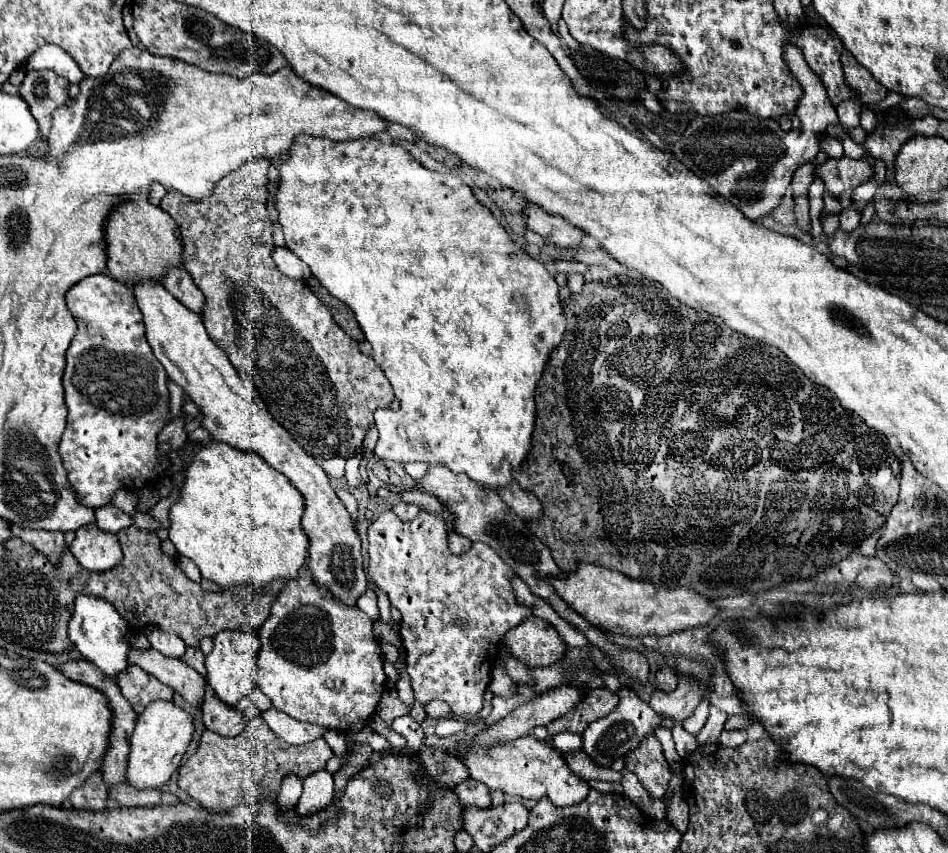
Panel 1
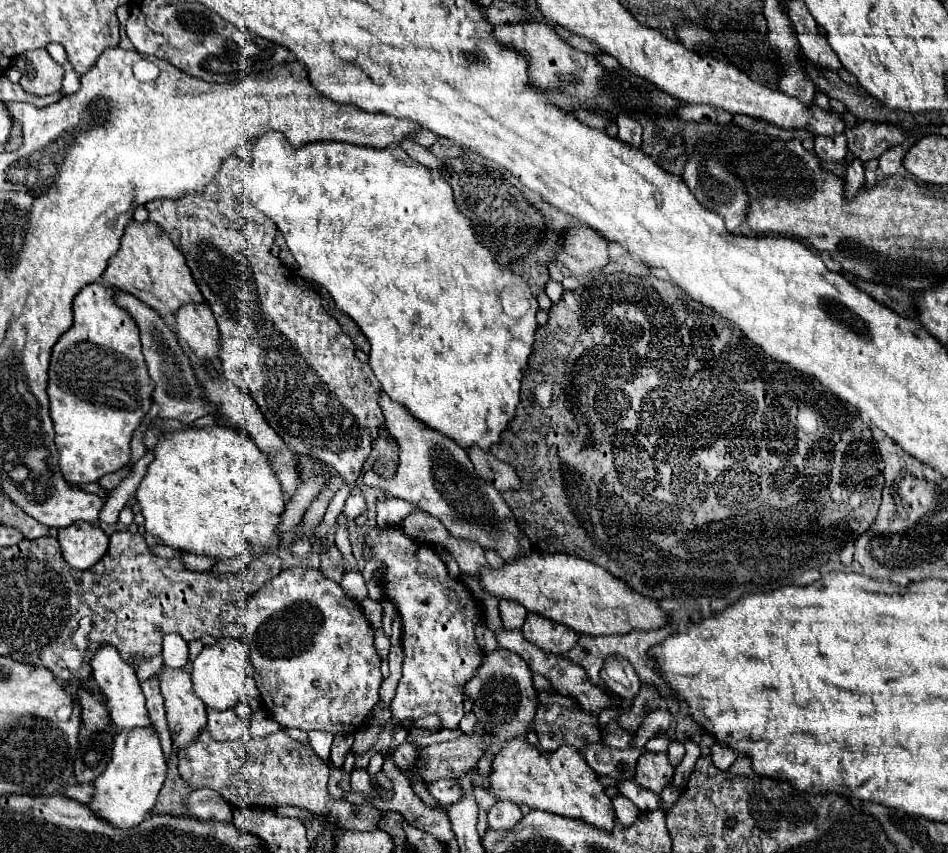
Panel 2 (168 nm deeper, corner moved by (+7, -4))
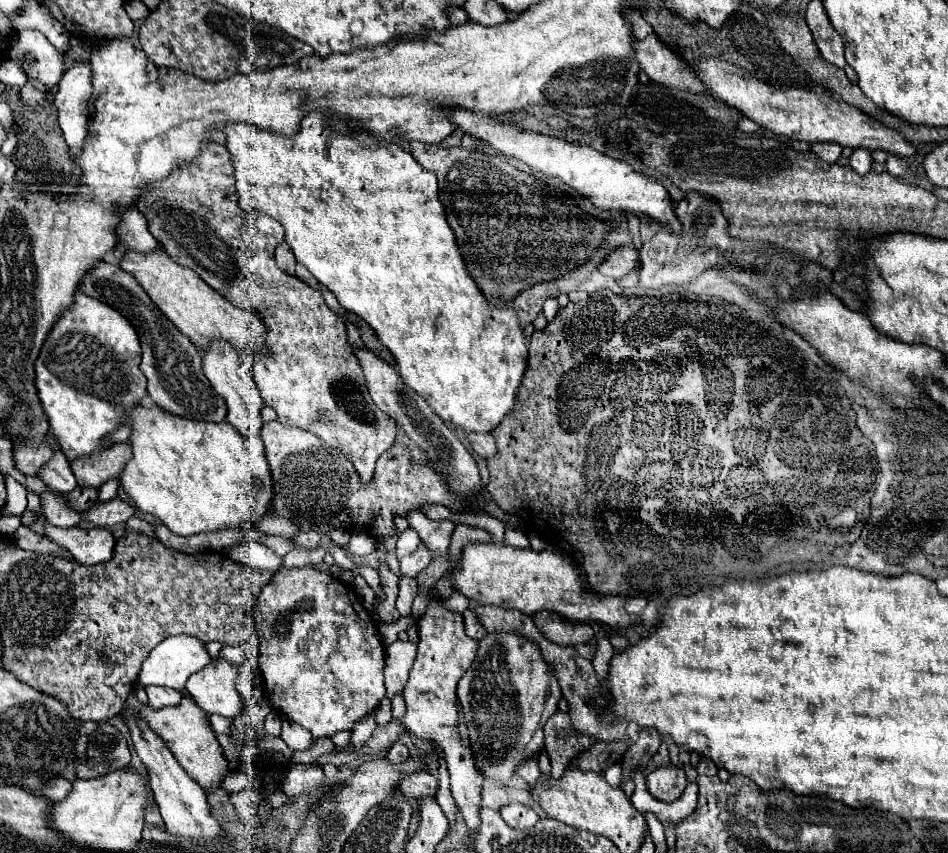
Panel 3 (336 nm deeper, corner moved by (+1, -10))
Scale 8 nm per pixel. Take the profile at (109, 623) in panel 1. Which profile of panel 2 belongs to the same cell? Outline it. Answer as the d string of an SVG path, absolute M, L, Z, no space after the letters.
M104 645L104 647L100 647L96 651L96 655L90 661L90 665L94 669L94 679L96 679L100 691L104 693L104 697L108 701L110 717L112 717L114 725L118 727L118 731L122 731L122 729L136 729L136 727L152 727L152 721L150 721L148 711L146 711L146 701L144 701L140 683L136 679L136 673L130 669L128 663L122 661L120 653L114 647Z

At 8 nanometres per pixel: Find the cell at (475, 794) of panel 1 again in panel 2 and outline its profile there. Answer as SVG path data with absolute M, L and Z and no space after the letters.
M438 779L428 783L428 793L440 803L440 805L448 805L448 803L456 803L462 797L462 791L458 789L458 783L452 779Z

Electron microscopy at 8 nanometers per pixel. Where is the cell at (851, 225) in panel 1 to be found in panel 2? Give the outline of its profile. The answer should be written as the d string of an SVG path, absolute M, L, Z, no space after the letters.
M854 159L846 165L846 195L854 197L862 183L864 183L864 163L860 159Z

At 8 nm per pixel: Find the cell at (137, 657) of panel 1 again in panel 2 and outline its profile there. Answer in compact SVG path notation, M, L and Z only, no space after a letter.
M166 669L160 677L160 687L166 701L172 745L184 749L206 727L206 705L194 695L190 673L186 671Z

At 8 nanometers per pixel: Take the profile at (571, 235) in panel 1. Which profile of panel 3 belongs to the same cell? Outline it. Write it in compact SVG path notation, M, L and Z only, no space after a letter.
M622 245L622 247L616 247L614 251L610 251L606 255L606 259L600 261L596 271L602 275L610 275L614 279L622 279L628 271L634 269L636 259L638 259L638 253L630 245Z

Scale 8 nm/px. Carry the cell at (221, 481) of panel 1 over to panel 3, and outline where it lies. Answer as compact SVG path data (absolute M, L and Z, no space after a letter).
M142 405L130 413L130 425L134 433L128 441L134 457L124 467L120 483L142 513L150 513L160 519L172 533L198 535L208 531L238 529L242 523L260 523L266 515L272 515L272 475L260 437L244 439L228 423L190 421L174 417L158 407L146 409Z

